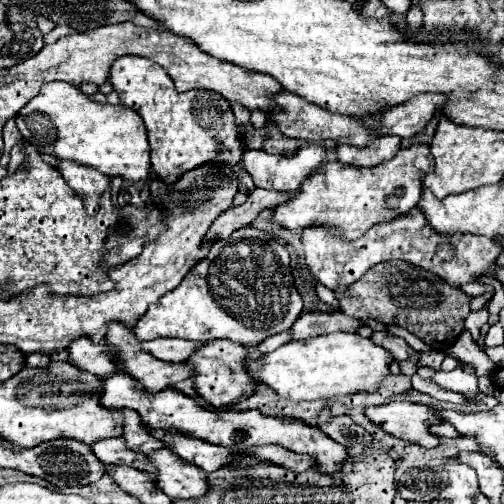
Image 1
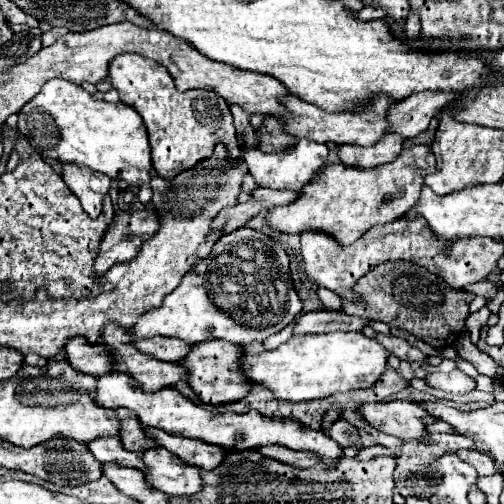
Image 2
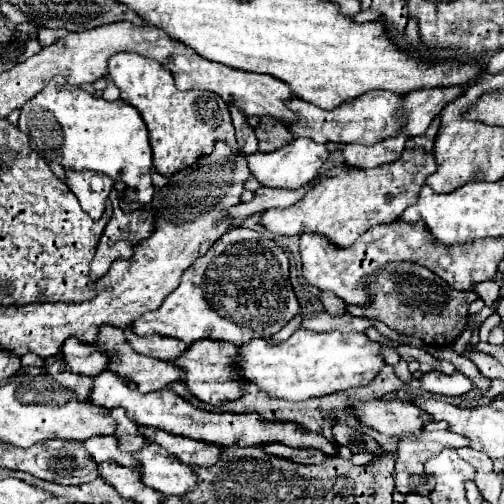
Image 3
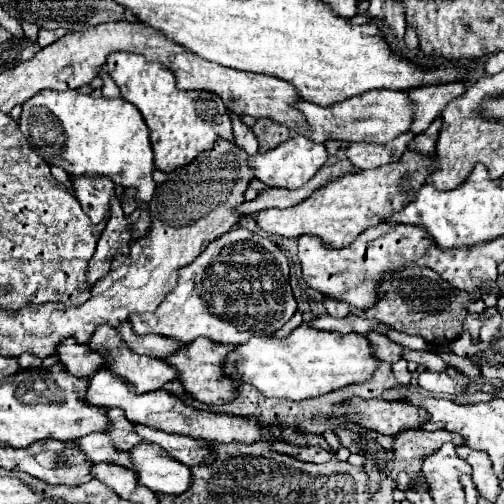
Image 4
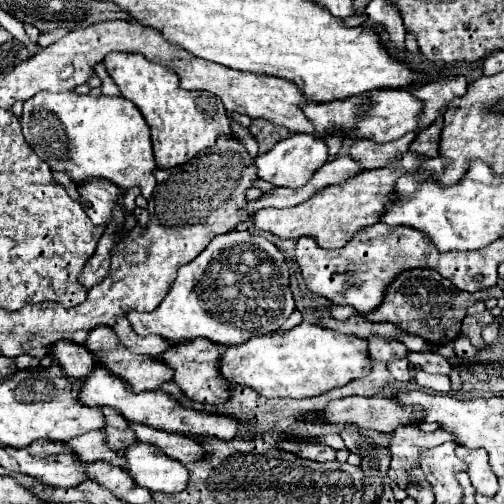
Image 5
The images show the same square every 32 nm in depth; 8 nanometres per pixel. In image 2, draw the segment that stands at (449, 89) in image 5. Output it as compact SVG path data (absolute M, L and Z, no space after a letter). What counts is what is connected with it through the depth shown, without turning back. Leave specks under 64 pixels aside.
M426 90L416 92L396 104L390 112L392 120L392 132L398 132L400 136L414 138L422 134L430 120L452 100L456 98L456 92L442 92L442 90Z

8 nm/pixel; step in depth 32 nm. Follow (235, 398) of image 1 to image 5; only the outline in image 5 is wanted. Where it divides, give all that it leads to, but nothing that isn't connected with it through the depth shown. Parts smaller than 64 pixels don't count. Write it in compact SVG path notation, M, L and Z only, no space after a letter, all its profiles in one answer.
M188 340L188 344L176 344L170 346L160 360L174 370L174 378L172 382L180 386L180 390L184 392L184 396L192 402L202 402L202 404L222 404L224 400L228 400L230 392L230 384L220 376L220 372L216 370L216 360L222 356L226 348L220 344L212 344L210 340Z

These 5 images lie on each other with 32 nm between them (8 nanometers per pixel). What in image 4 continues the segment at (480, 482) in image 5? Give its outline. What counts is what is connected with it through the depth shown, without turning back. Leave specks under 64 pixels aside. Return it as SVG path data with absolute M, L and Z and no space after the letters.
M458 446L456 454L472 466L472 482L476 484L478 492L488 494L488 496L484 496L486 500L496 500L496 496L500 492L500 480L492 472L488 454L480 452L480 450L472 450L468 446Z

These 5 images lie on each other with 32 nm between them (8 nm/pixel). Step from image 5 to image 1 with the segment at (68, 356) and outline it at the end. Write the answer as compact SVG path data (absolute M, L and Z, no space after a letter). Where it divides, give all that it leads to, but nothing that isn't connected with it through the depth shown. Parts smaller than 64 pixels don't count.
M76 338L68 346L70 352L70 362L84 370L90 372L98 378L110 376L118 370L116 356L110 344L92 344L88 338Z

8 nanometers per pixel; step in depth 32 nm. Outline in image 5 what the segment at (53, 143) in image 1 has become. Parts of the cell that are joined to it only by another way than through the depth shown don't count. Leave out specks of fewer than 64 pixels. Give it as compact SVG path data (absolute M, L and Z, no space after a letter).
M38 92L30 100L24 102L22 112L22 132L30 148L36 152L40 160L44 160L50 170L58 170L70 176L76 184L90 180L90 178L104 178L120 188L138 186L144 198L150 198L154 190L154 176L152 170L156 168L152 140L150 140L150 126L146 124L140 110L122 96L80 96L76 92Z

